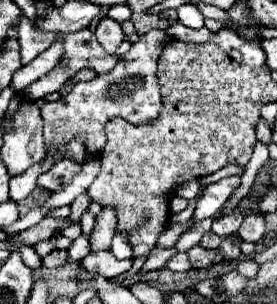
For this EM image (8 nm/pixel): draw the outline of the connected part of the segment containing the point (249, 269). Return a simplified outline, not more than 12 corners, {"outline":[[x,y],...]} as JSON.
{"outline":[[248,260],[236,262],[234,270],[252,278],[260,266]]}

